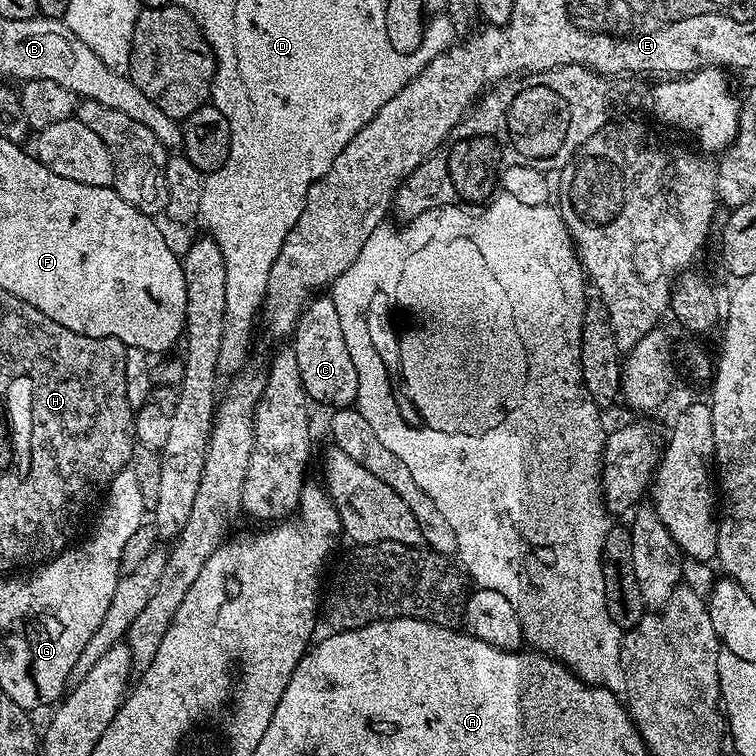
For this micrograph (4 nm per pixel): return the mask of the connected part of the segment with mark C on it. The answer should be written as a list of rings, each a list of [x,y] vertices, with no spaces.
[[[320,294],[309,300],[308,307],[296,324],[290,350],[298,358],[298,374],[302,374],[302,386],[313,405],[325,404],[328,410],[351,408],[358,398],[358,374],[350,350],[346,350],[346,338],[342,338],[342,322],[338,322],[338,310],[334,310],[331,295]]]

